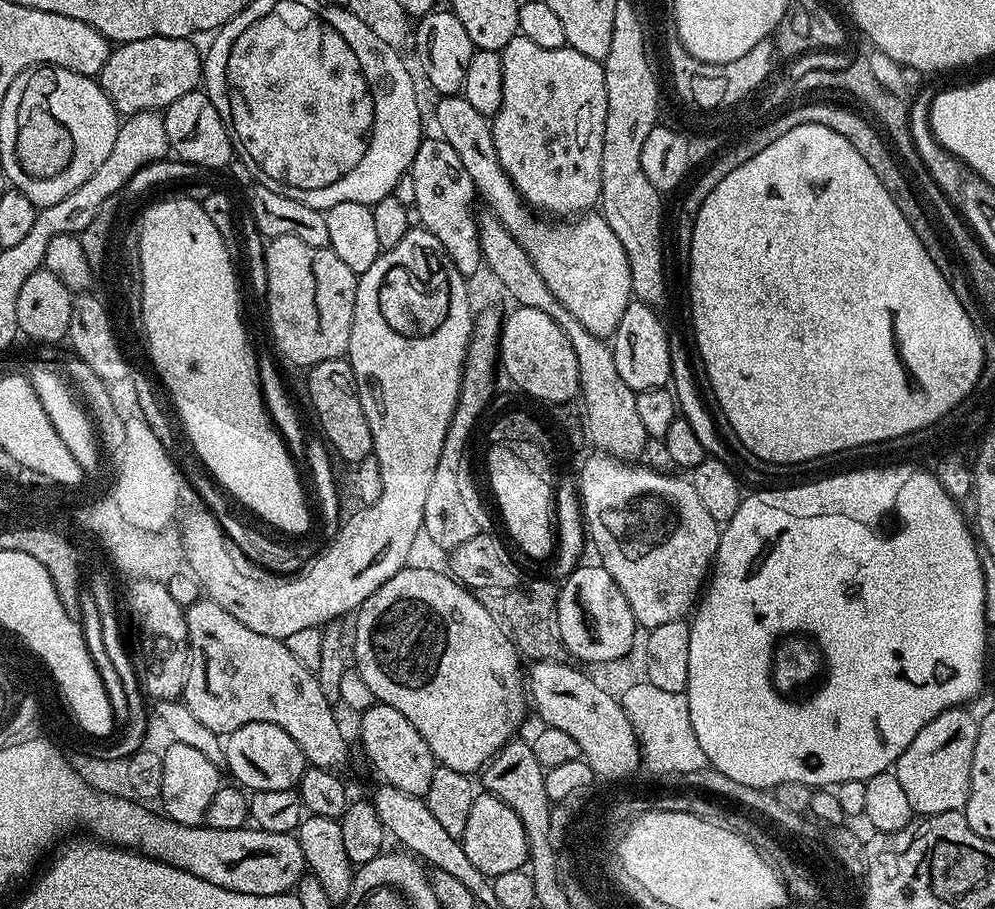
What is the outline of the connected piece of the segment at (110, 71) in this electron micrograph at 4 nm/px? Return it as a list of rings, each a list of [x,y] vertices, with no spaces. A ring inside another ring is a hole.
[[[151,36],[134,42],[117,43],[109,51],[106,66],[98,77],[102,90],[121,117],[135,112],[154,112],[170,107],[182,94],[197,91],[202,84],[202,52],[188,38]]]

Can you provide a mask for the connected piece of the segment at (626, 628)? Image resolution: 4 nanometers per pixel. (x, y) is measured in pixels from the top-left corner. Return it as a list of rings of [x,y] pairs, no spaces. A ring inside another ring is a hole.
[[[596,562],[581,563],[559,585],[557,630],[563,651],[568,651],[573,661],[585,660],[588,666],[625,659],[638,640],[638,625],[626,594],[622,594],[618,582]]]

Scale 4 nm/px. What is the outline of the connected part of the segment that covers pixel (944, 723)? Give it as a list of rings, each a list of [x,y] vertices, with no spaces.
[[[957,706],[938,714],[938,718],[918,730],[918,738],[896,759],[894,771],[902,790],[906,790],[906,798],[910,798],[913,813],[933,816],[959,812],[968,801],[974,742],[978,742],[978,720],[968,710]]]

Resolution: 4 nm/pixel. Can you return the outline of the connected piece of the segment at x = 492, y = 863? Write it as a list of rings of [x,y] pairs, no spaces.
[[[481,791],[471,802],[466,830],[460,837],[467,860],[477,866],[480,873],[489,878],[518,872],[528,860],[528,839],[521,820],[492,793]]]

